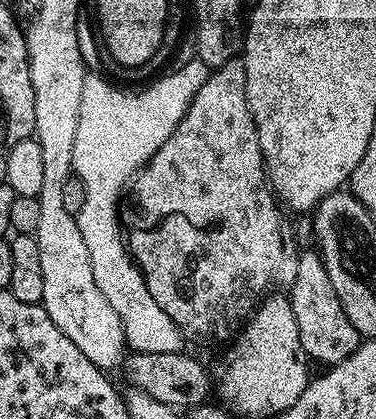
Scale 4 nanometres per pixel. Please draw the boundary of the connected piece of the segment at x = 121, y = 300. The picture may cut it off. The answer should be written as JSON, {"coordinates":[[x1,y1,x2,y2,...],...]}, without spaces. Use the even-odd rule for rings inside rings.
{"coordinates":[[198,57,186,60,176,69,172,75,163,75,156,83,143,87,140,91,122,91,114,87,107,79,99,75,88,74,83,81,81,89,81,113,77,117,77,137,73,137,73,171,78,178,82,179,85,185,85,205,81,205,79,214,79,228,81,237,85,237,85,246,89,249,89,265,93,265,93,281,97,281,97,289,105,293,105,301,113,305,113,313,121,317,123,332,127,338,127,345,131,351,144,351,145,353,173,353,182,351,185,347,185,340,177,325,153,301,153,293,143,280,143,274,139,271,127,250,125,242,125,231,121,226,121,215,119,219,119,198,124,198,125,188,134,180,135,176,143,170,143,167,165,145,165,141,177,129,181,117,189,109,197,89,205,85,209,74,209,68,199,60]]}

